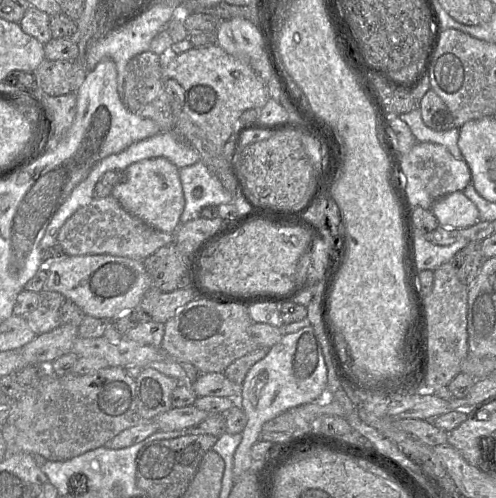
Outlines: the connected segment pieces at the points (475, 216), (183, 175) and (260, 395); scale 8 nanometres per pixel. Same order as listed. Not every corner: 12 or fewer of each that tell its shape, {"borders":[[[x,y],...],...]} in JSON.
{"borders":[[[463,191],[438,199],[430,210],[443,228],[468,228],[480,219]],[[201,160],[179,169],[181,224],[203,208],[233,203]],[[311,325],[283,335],[249,369],[234,482],[252,467],[263,424],[325,396]]]}

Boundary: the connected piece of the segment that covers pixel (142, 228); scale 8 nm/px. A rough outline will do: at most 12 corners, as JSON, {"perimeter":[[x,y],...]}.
{"perimeter":[[113,196],[61,227],[66,255],[144,261],[174,242]]}

